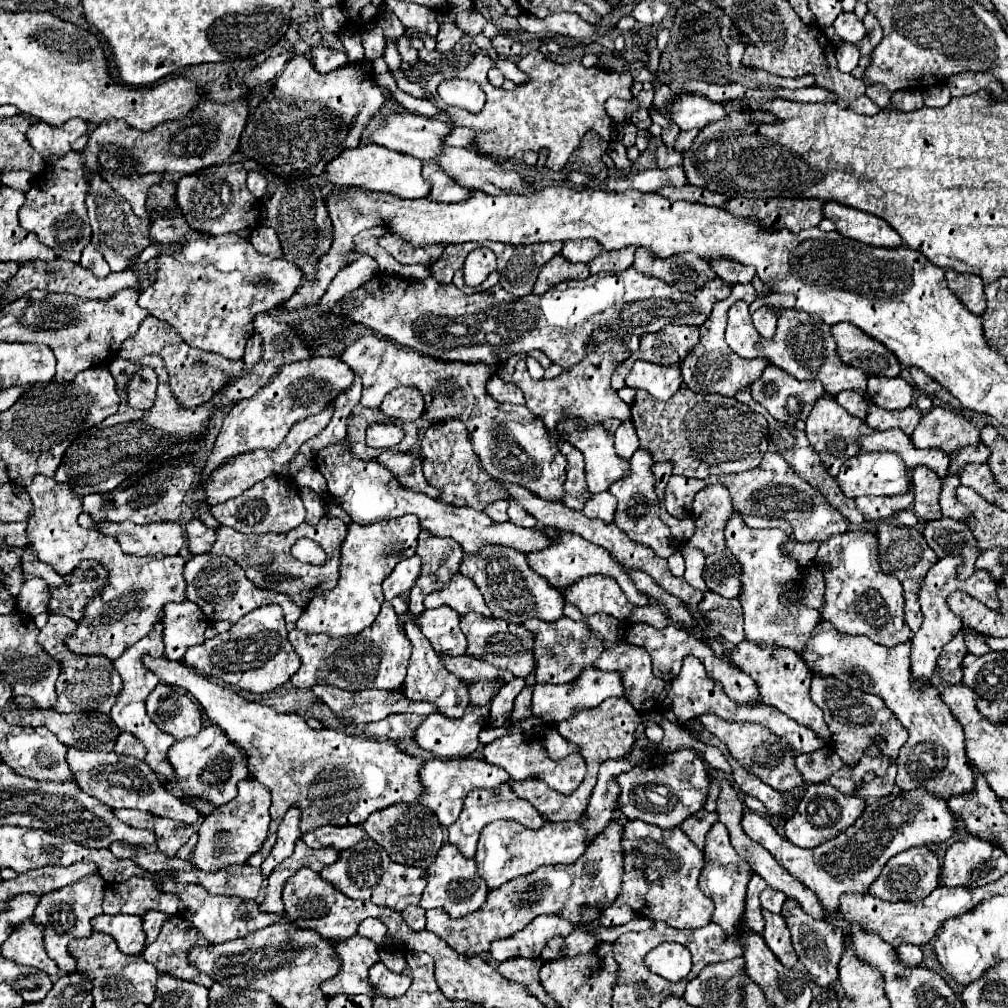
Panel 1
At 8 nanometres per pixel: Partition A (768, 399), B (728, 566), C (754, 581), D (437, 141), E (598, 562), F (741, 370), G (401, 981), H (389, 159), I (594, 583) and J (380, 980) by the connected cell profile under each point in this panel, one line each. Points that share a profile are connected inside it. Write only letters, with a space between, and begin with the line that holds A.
A
B
C
D
E
F
G J
H
I

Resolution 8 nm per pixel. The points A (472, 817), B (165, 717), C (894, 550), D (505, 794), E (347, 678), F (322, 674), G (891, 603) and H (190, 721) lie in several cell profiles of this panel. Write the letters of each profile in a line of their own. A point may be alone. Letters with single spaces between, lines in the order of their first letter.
A D
B H
C
E F
G

